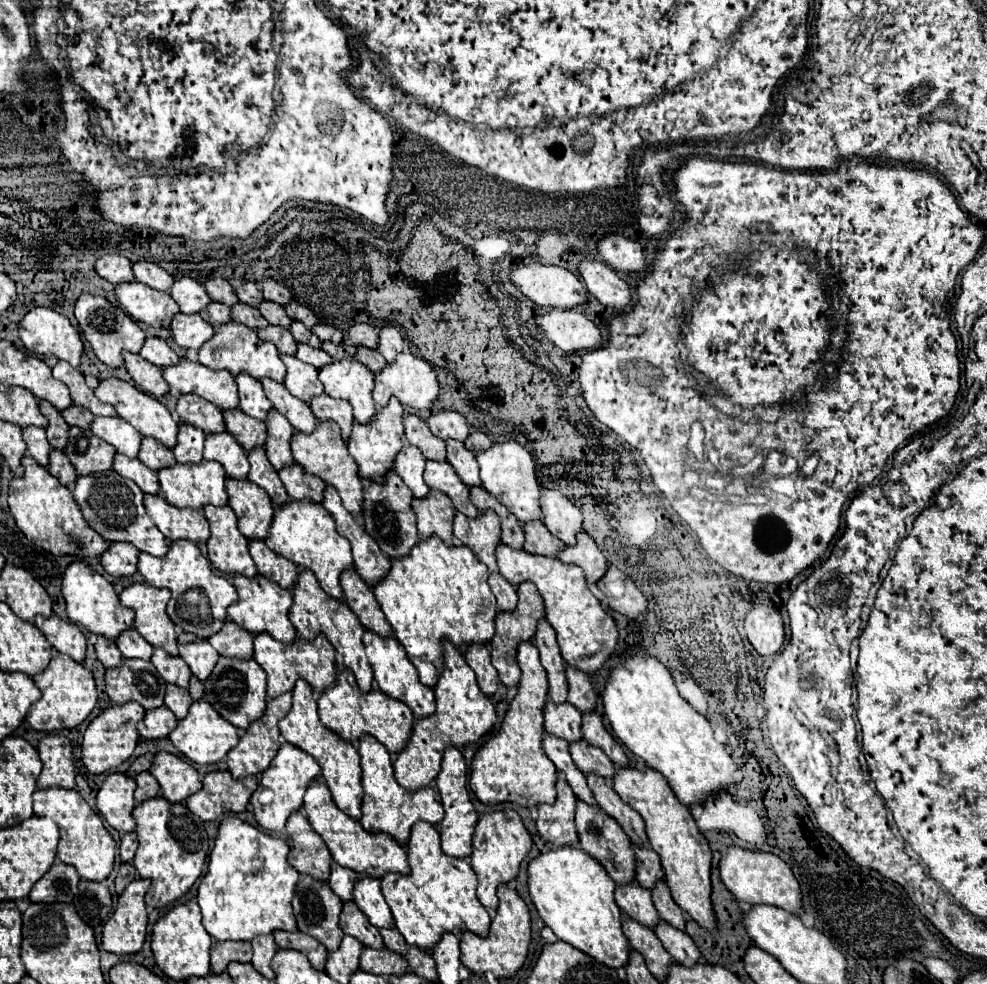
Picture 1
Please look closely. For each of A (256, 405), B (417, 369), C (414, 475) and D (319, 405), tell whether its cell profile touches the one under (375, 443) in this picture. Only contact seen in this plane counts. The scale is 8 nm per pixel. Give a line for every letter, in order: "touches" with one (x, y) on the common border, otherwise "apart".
A: apart
B: touches (394, 398)
C: touches (396, 455)
D: touches (351, 430)

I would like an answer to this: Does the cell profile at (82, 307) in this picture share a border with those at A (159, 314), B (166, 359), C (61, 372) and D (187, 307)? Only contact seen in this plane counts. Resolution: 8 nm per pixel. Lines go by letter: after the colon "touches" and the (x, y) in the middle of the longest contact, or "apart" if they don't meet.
A: touches (127, 312)
B: touches (143, 344)
C: apart
D: apart

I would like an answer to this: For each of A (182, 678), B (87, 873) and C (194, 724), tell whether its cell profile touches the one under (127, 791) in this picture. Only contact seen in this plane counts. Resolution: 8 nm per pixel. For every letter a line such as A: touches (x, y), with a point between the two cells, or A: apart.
A: apart
B: touches (99, 814)
C: apart

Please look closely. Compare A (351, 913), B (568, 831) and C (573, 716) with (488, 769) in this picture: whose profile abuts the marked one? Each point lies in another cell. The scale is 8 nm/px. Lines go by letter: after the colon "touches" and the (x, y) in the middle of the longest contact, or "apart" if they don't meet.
A: apart
B: touches (556, 793)
C: touches (543, 716)

